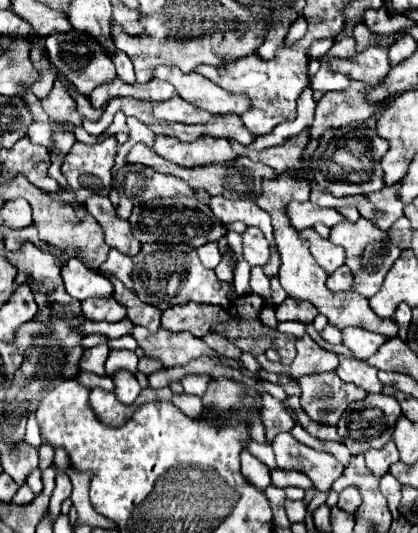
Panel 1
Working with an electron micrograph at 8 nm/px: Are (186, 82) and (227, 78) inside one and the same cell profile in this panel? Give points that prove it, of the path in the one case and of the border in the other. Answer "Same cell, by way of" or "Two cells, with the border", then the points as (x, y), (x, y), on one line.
Two cells, with the border (195, 70), (202, 77), (210, 79), (213, 83), (216, 83), (219, 87), (230, 93), (244, 93), (246, 96), (249, 96), (250, 109), (240, 116)

